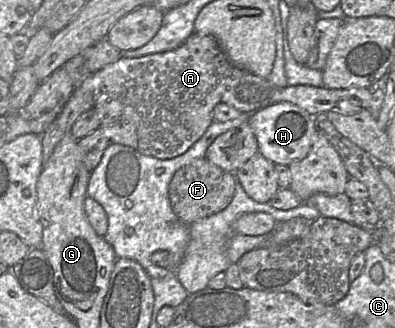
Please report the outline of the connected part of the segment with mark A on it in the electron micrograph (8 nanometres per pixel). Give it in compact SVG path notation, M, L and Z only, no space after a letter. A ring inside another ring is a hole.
M193 32L184 43L173 50L140 57L119 57L116 61L85 77L80 87L93 93L93 108L99 115L100 128L111 143L130 146L144 155L158 159L171 159L185 153L213 122L213 110L221 102L241 113L254 113L278 102L289 102L316 116L331 110L339 110L338 112L367 110L372 97L372 88L274 86L267 78L234 65L214 36L197 32Z

